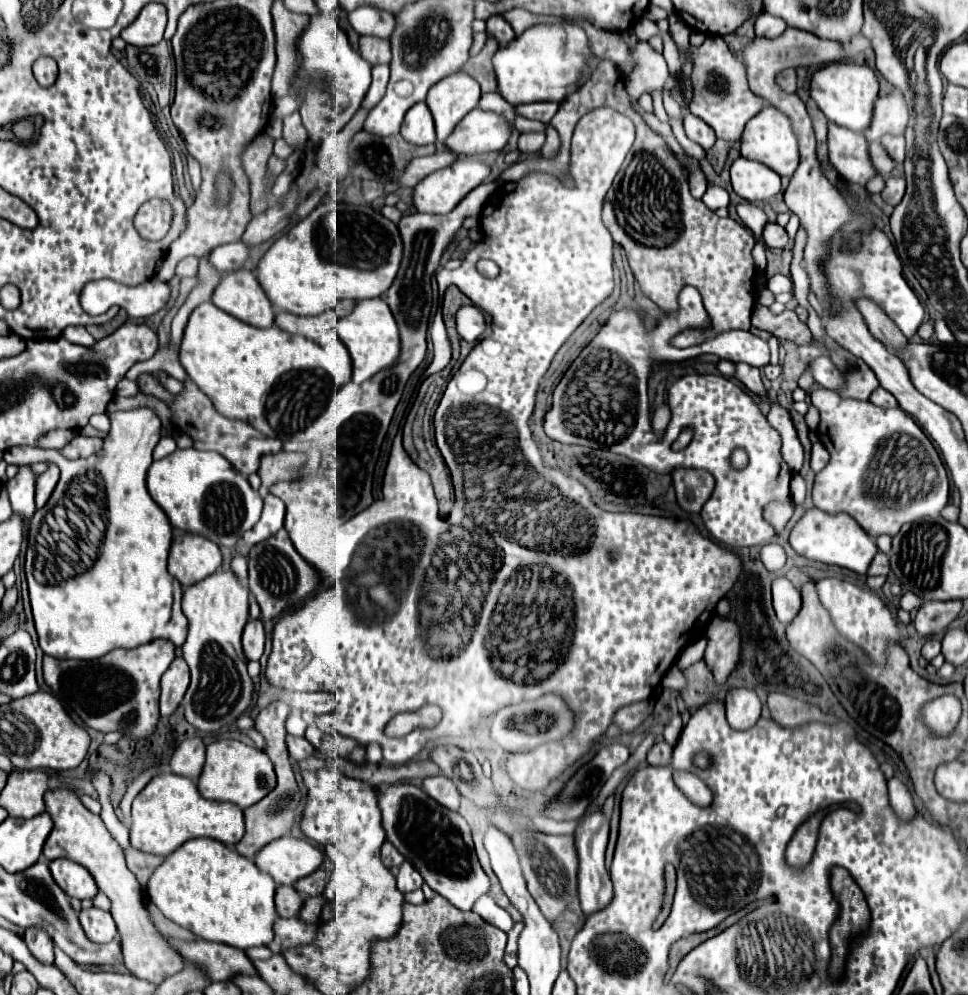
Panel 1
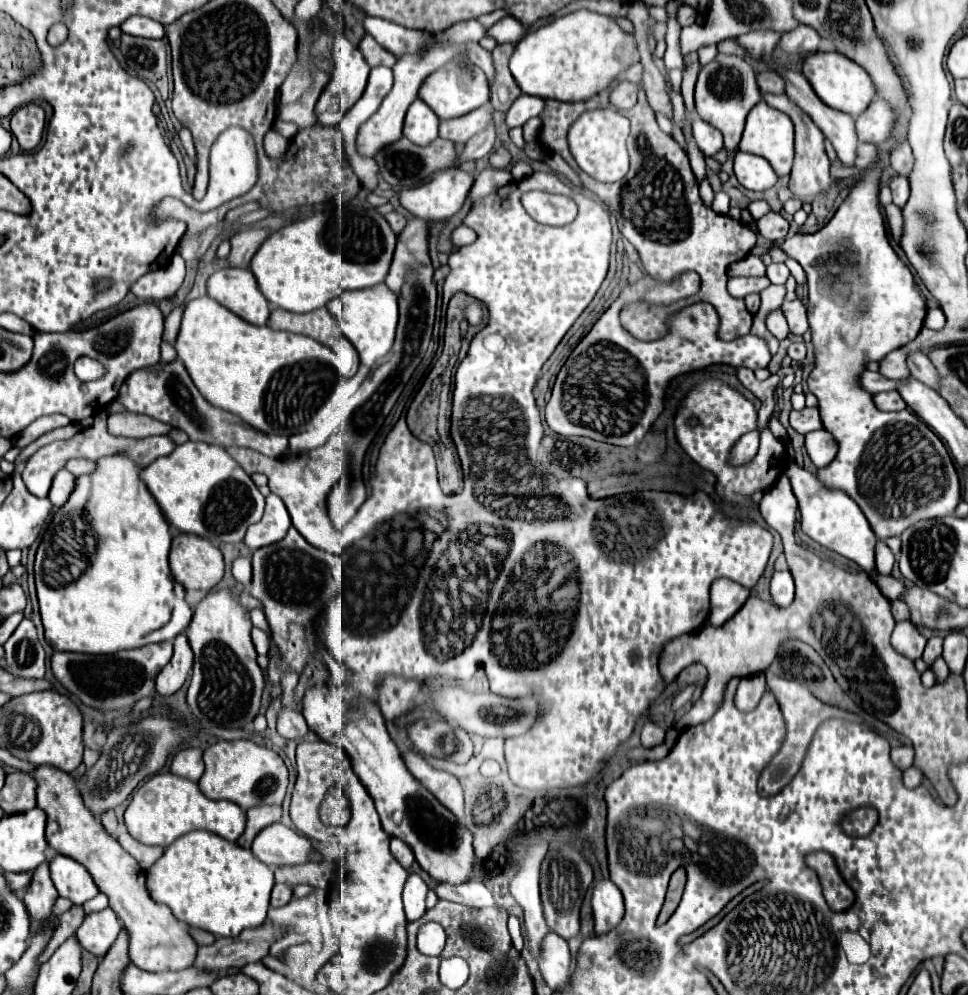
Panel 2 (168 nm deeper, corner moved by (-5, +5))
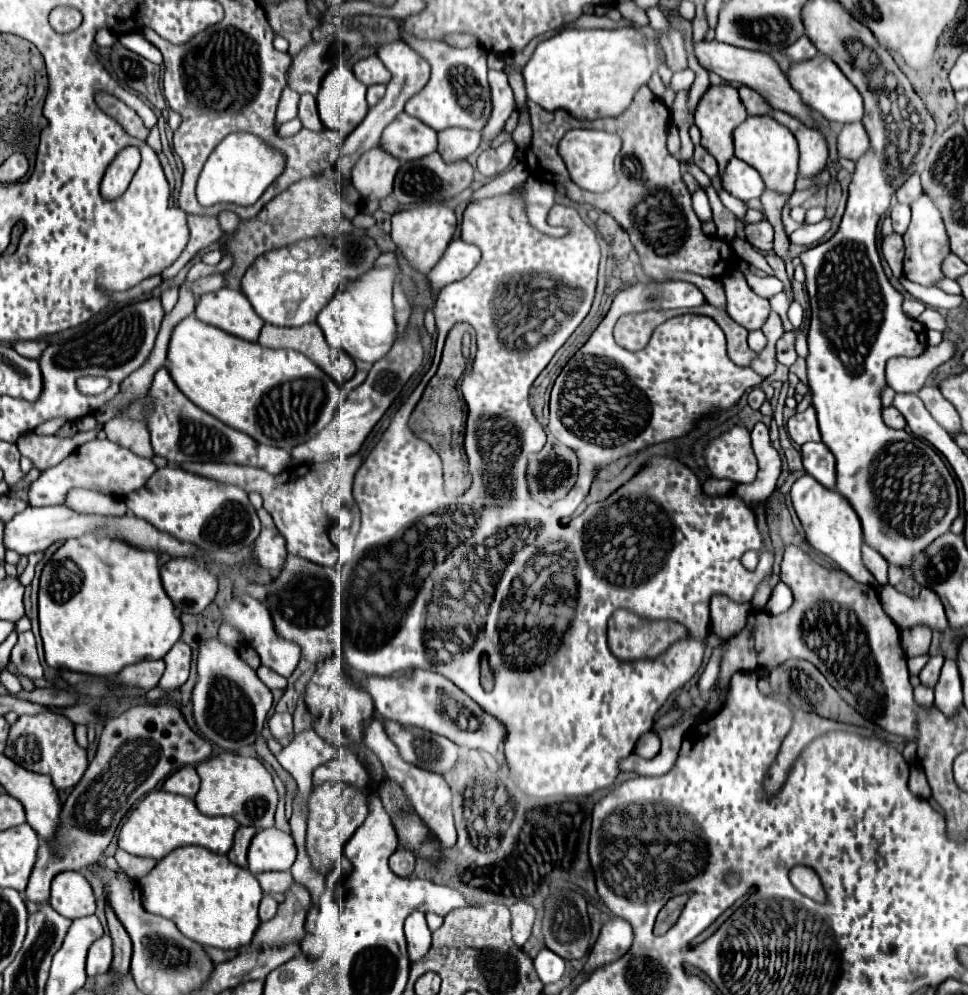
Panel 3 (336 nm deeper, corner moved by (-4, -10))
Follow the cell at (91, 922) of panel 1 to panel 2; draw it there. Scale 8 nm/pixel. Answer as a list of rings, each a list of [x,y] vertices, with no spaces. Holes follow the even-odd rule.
[[[108,907],[104,911],[96,911],[88,915],[84,923],[78,927],[76,937],[86,951],[102,959],[116,941],[118,933],[120,933],[120,921],[116,913]]]

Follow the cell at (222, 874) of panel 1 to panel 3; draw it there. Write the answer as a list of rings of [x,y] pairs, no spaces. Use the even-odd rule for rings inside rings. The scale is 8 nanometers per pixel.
[[[181,846],[173,850],[157,862],[139,886],[147,912],[173,920],[187,938],[201,946],[237,950],[249,944],[259,928],[257,910],[263,890],[257,876],[229,862],[227,856],[215,854],[203,846]]]

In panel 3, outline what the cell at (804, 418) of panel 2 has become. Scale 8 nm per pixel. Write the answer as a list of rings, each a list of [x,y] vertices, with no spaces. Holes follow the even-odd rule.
[[[807,408],[803,414],[795,414],[789,418],[787,422],[787,430],[789,436],[795,444],[805,444],[809,440],[813,442],[821,442],[821,434],[817,428],[817,418],[815,418],[815,410]]]

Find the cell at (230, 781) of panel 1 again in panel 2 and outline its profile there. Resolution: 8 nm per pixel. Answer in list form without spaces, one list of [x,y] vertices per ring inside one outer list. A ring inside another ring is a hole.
[[[218,741],[204,749],[206,771],[198,781],[208,799],[234,801],[242,809],[256,805],[280,805],[288,785],[288,769],[282,757],[254,741]]]

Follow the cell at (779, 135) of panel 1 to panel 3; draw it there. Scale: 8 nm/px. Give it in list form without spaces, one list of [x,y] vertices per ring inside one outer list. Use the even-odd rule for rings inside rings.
[[[749,116],[735,128],[735,156],[757,168],[765,186],[773,192],[791,196],[797,178],[797,140],[795,136],[771,116]]]

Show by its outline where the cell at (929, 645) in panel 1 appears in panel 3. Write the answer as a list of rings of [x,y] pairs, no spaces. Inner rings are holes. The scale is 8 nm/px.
[[[937,654],[937,656],[929,656],[929,662],[925,664],[925,668],[923,668],[921,674],[919,674],[921,684],[933,688],[933,686],[937,684],[937,680],[939,680],[941,666],[943,666],[943,656],[941,656],[941,654]]]

